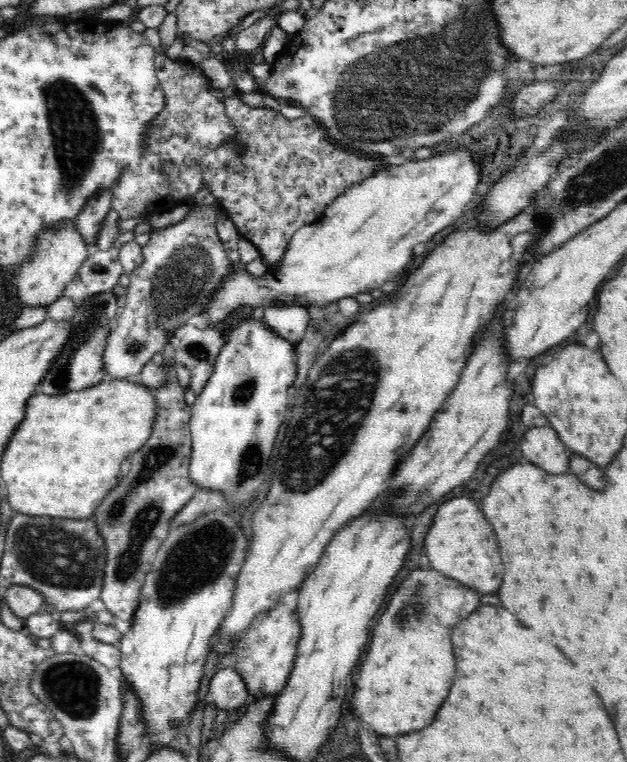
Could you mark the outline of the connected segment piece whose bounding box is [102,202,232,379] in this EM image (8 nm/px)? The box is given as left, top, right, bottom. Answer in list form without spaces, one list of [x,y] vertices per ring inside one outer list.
[[[192,203],[193,207],[189,210],[189,213],[176,224],[164,227],[163,229],[152,229],[149,232],[148,242],[143,246],[142,255],[143,261],[140,263],[140,266],[137,266],[133,271],[128,273],[129,275],[129,285],[128,293],[126,296],[126,300],[124,303],[124,310],[122,310],[122,314],[117,318],[117,322],[115,324],[116,328],[111,330],[111,334],[107,336],[106,346],[104,347],[103,352],[103,369],[106,376],[114,376],[116,379],[136,379],[139,376],[142,368],[144,368],[145,364],[150,362],[152,356],[157,352],[161,353],[164,351],[164,346],[169,344],[167,340],[169,336],[180,326],[186,324],[186,321],[192,316],[198,316],[205,312],[205,308],[207,307],[207,302],[211,294],[221,285],[223,278],[230,274],[230,260],[224,251],[224,247],[218,234],[216,228],[216,222],[223,212],[221,207],[216,207],[216,205],[202,205],[197,203]]]

